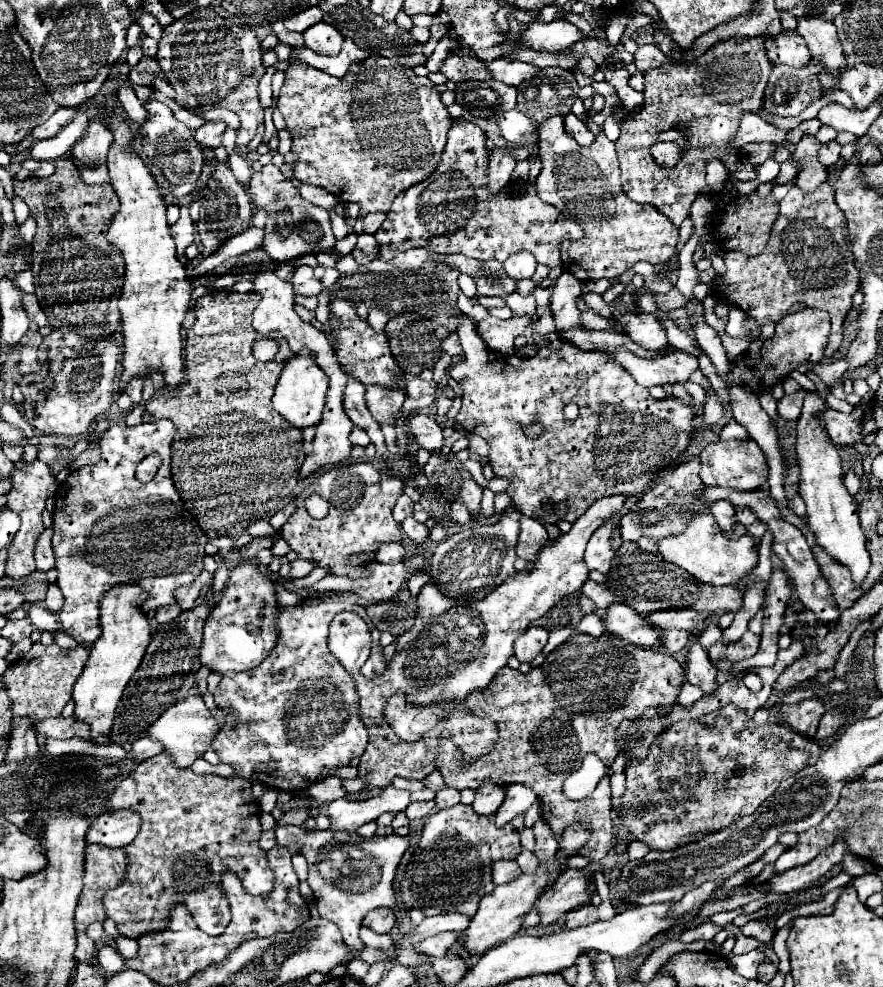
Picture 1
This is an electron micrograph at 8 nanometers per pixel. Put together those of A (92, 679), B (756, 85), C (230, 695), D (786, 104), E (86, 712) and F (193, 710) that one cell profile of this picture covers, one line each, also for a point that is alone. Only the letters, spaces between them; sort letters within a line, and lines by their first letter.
A E
B
C
D
F

